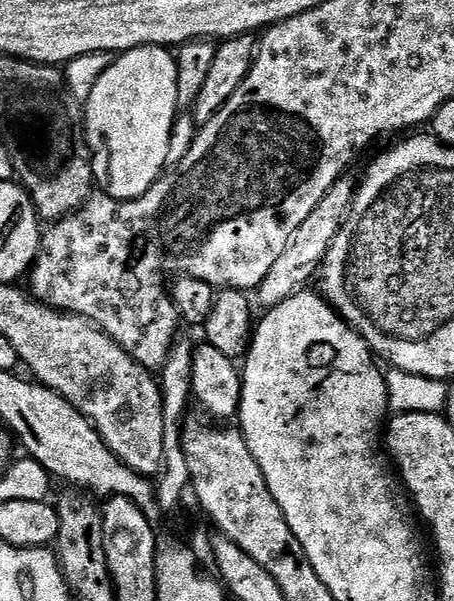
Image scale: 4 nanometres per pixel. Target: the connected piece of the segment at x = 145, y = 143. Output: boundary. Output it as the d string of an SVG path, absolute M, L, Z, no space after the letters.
M142 46L124 50L105 68L93 84L93 90L82 107L87 147L91 150L91 167L98 189L110 198L124 202L145 196L149 188L165 173L170 134L180 109L177 100L177 64L175 54L166 46Z

